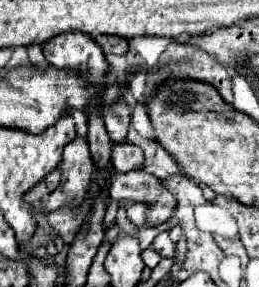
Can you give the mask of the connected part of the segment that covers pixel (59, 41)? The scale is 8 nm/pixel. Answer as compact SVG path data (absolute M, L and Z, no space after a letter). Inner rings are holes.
M69 32L53 36L43 44L45 60L57 68L79 68L89 82L103 84L109 64L103 50L83 32Z

